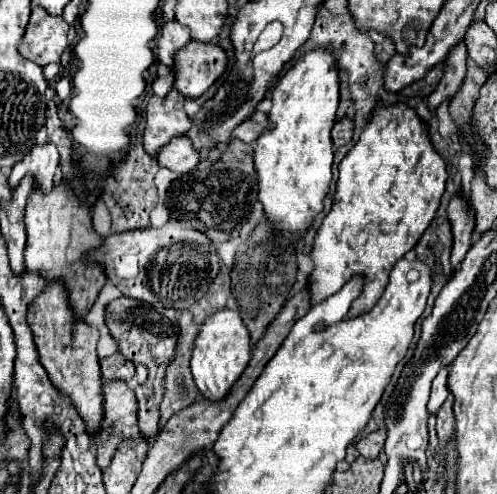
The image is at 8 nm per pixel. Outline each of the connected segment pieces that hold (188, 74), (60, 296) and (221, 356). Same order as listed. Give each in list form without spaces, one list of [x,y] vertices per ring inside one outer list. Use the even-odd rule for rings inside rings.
[[[189,42],[175,54],[175,88],[183,96],[201,96],[227,70],[227,54],[221,46]]]
[[[51,282],[31,304],[27,322],[33,330],[35,346],[39,350],[39,360],[49,374],[51,384],[67,394],[79,412],[85,428],[91,436],[99,432],[99,424],[103,422],[103,378],[99,368],[99,358],[95,352],[99,330],[91,328],[85,320],[77,320],[69,308],[67,292],[59,282]]]
[[[223,308],[201,324],[199,336],[193,346],[191,374],[203,398],[211,402],[223,400],[223,396],[231,392],[235,380],[239,380],[249,362],[251,362],[251,336],[237,312]]]

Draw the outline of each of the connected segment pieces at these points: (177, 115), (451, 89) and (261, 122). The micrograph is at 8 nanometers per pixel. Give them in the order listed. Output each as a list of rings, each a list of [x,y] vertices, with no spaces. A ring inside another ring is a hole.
[[[177,90],[169,92],[167,98],[153,96],[149,100],[143,146],[151,156],[155,156],[163,144],[169,144],[171,138],[183,136],[191,128],[191,118],[183,110],[183,100]]]
[[[457,44],[447,54],[445,74],[443,74],[441,82],[437,84],[435,92],[429,98],[429,108],[431,110],[435,110],[443,100],[451,98],[459,90],[459,86],[461,86],[461,82],[465,78],[465,58],[467,58],[467,48],[463,44]]]
[[[253,112],[243,124],[239,124],[237,128],[235,128],[235,132],[231,134],[231,140],[233,138],[239,138],[239,140],[243,140],[243,142],[247,142],[247,144],[251,144],[265,128],[267,128],[267,114],[263,114],[263,112]]]

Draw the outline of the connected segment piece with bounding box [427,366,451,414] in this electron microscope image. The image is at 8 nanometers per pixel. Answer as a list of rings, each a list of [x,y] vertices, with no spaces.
[[[443,368],[443,372],[439,372],[439,376],[435,376],[433,380],[433,388],[431,388],[431,398],[429,398],[429,404],[427,404],[427,410],[431,414],[437,414],[439,406],[445,402],[447,394],[449,394],[449,388],[447,388],[447,376],[449,376],[449,368]]]

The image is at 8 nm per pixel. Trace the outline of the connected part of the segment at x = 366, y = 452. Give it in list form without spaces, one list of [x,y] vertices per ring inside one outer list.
[[[381,428],[381,430],[377,430],[377,432],[373,432],[373,434],[365,436],[365,438],[361,438],[361,440],[357,442],[357,450],[361,452],[363,458],[371,458],[371,460],[373,460],[373,458],[377,458],[379,452],[383,450],[385,438],[387,438],[387,430]]]

